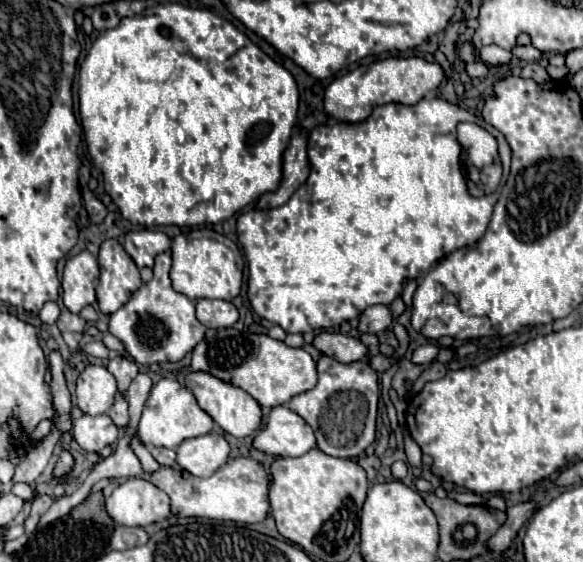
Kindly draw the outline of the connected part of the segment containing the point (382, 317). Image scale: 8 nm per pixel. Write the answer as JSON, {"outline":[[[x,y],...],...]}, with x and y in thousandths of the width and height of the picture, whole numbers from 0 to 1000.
{"outline":[[[636,543],[623,553],[616,571],[616,582],[628,582],[621,593],[645,594],[672,577],[674,562],[664,543]]]}

